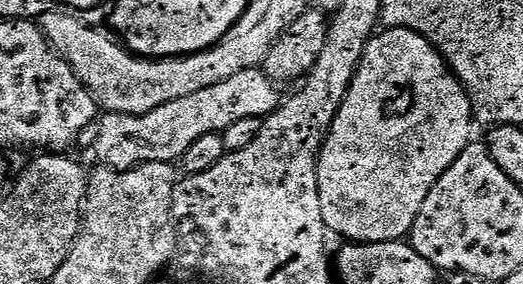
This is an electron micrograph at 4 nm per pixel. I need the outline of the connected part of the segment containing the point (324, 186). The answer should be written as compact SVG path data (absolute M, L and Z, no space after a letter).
M391 27L375 34L366 47L362 63L358 66L357 73L350 86L350 92L346 100L342 102L342 108L338 110L338 116L332 126L330 134L326 136L326 142L322 144L322 156L318 159L318 188L322 194L322 215L326 218L327 228L338 235L343 235L343 240L356 243L383 243L393 239L402 241L409 236L414 228L416 217L428 197L428 193L436 185L436 181L445 171L460 157L464 148L472 142L470 134L474 131L474 107L470 104L472 95L458 78L453 67L450 66L446 56L429 39L425 39L420 33L416 33L407 27Z

